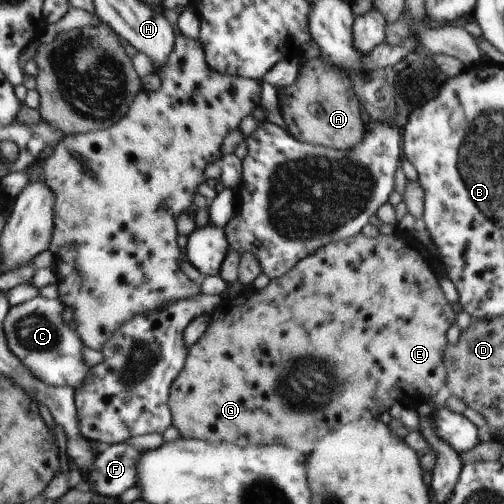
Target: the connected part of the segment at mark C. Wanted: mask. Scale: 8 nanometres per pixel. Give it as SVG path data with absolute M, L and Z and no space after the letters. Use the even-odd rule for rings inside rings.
M39 296L29 302L15 305L7 315L5 329L9 348L23 361L23 364L48 385L62 387L66 384L82 387L91 370L84 359L85 346L78 331L63 320L65 304L60 300Z

